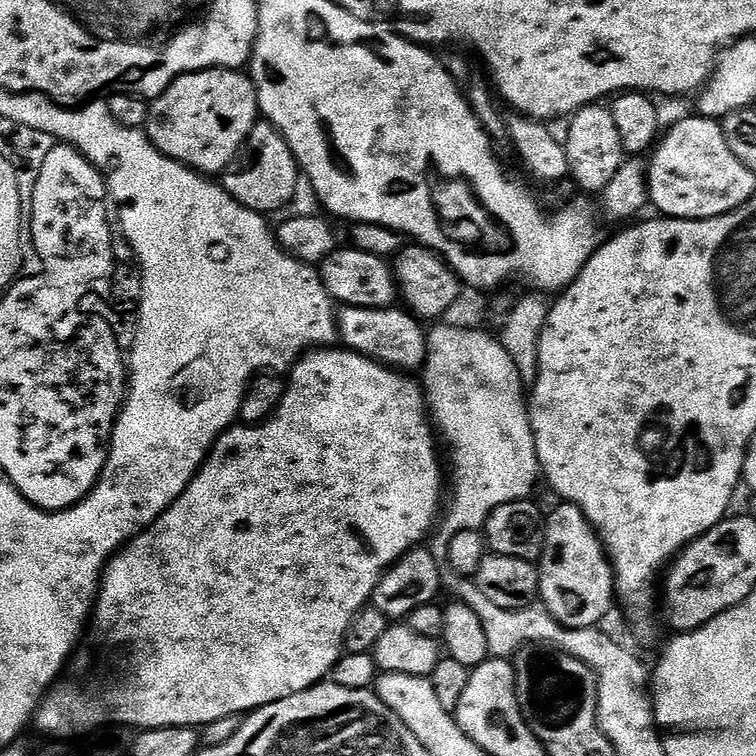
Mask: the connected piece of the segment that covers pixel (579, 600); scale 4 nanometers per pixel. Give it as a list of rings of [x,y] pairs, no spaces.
[[[557,503],[557,508],[547,513],[544,521],[544,549],[538,561],[540,570],[539,603],[563,628],[595,628],[600,625],[606,612],[614,606],[616,576],[612,572],[612,561],[604,551],[604,543],[592,528],[592,523],[582,514],[576,504]]]

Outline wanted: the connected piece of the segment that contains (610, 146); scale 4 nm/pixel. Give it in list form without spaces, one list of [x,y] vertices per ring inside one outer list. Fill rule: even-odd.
[[[600,102],[587,104],[585,108],[572,113],[567,124],[568,132],[572,136],[563,137],[562,143],[566,158],[569,160],[570,180],[573,180],[584,191],[581,193],[603,193],[604,188],[610,186],[614,174],[618,174],[618,170],[624,165],[626,159],[622,138],[618,135],[618,125],[614,122],[611,107]]]

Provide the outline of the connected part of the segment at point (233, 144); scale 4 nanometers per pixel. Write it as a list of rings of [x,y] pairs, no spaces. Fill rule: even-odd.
[[[208,68],[205,72],[188,72],[184,76],[178,76],[161,96],[151,101],[151,105],[146,131],[152,145],[164,156],[201,174],[227,172],[236,155],[244,147],[250,130],[258,122],[256,86],[252,83],[251,75],[230,68]]]

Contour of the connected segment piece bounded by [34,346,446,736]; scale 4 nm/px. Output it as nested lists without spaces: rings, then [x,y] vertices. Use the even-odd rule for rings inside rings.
[[[321,346],[305,352],[290,369],[284,397],[274,415],[263,424],[240,422],[226,429],[209,450],[196,477],[185,485],[184,493],[105,564],[100,595],[96,597],[90,621],[92,636],[90,632],[83,637],[62,679],[52,685],[36,709],[35,727],[40,727],[48,736],[87,733],[105,724],[126,724],[136,730],[196,728],[218,722],[218,718],[226,718],[226,714],[254,712],[270,702],[290,698],[290,694],[321,683],[344,652],[350,622],[371,601],[372,592],[388,567],[395,560],[401,560],[410,549],[425,543],[428,531],[435,524],[437,527],[442,512],[446,472],[440,469],[440,460],[436,457],[437,437],[430,423],[423,387],[412,379],[411,375],[379,364],[360,352],[350,352],[343,346]]]

